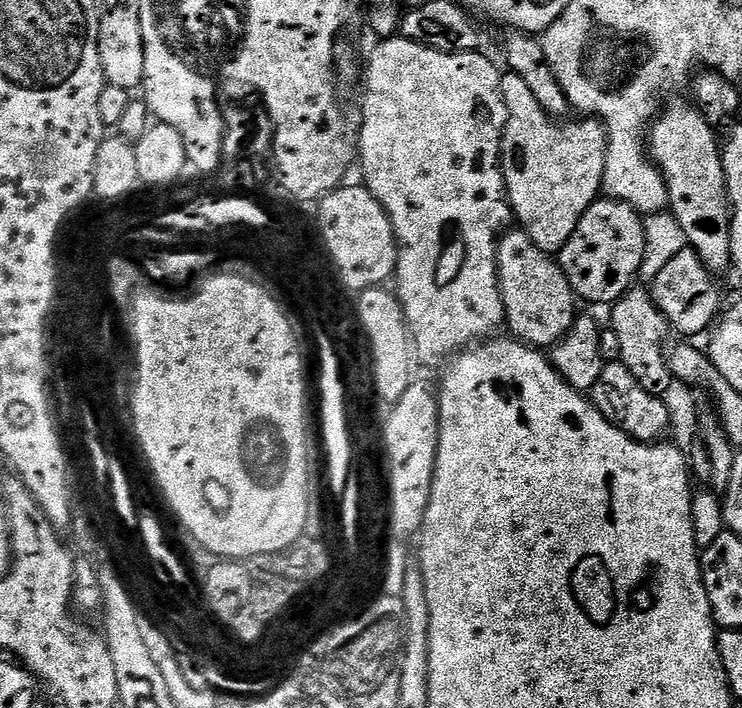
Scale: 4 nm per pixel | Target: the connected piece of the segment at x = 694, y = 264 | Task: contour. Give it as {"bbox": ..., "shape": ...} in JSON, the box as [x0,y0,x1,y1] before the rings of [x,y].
{"bbox":[650,248,720,338],"shape":[[[693,248],[682,249],[650,284],[655,311],[668,321],[673,333],[681,332],[684,338],[692,338],[688,336],[696,336],[699,332],[707,333],[713,327],[712,319],[720,312],[720,288],[716,280]]]}

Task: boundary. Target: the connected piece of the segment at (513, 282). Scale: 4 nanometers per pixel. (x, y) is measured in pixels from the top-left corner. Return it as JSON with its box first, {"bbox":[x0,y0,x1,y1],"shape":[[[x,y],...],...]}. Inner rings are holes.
{"bbox":[496,230,578,350],"shape":[[[522,230],[512,231],[505,231],[496,246],[496,273],[500,279],[506,328],[521,344],[548,350],[572,329],[572,321],[578,315],[578,297],[570,282],[566,282],[559,263],[549,253],[538,250]]]}

